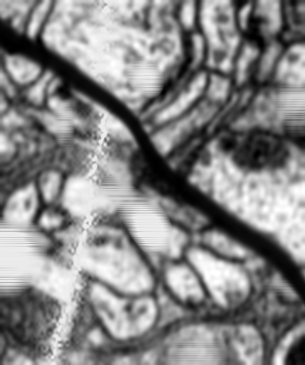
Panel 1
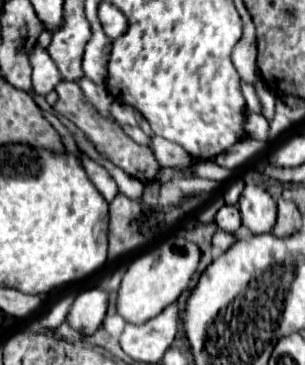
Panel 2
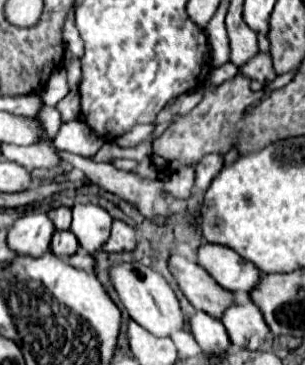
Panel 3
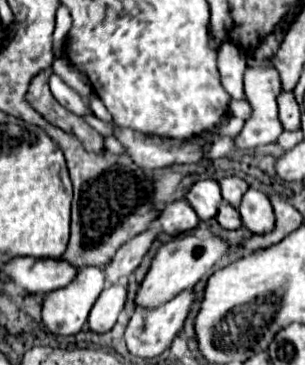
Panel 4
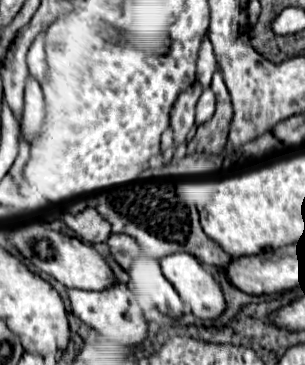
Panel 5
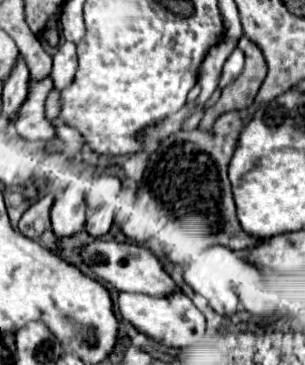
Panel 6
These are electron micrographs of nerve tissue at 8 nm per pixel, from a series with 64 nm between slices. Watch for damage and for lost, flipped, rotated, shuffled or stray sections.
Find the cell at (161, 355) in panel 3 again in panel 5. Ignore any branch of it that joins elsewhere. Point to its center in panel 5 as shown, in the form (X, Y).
(113, 313)

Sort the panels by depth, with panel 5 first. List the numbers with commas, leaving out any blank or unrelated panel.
5, 6, 4, 1, 2, 3

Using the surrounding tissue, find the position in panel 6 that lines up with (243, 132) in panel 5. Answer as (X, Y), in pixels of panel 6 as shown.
(274, 83)

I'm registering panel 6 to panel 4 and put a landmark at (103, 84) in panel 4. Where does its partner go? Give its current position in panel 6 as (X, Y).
(190, 71)

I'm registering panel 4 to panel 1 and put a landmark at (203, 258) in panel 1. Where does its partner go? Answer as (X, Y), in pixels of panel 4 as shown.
(82, 290)

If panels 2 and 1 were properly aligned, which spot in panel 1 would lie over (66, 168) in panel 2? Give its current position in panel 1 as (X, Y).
(216, 159)

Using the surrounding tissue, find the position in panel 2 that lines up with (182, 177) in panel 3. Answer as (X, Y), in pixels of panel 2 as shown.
(133, 190)

